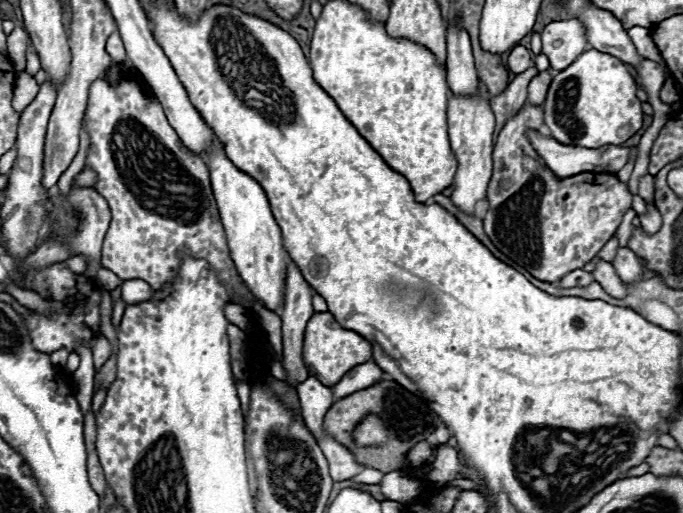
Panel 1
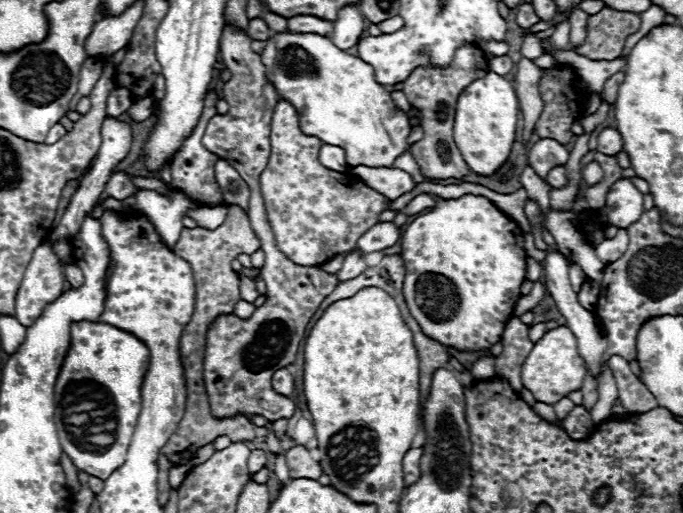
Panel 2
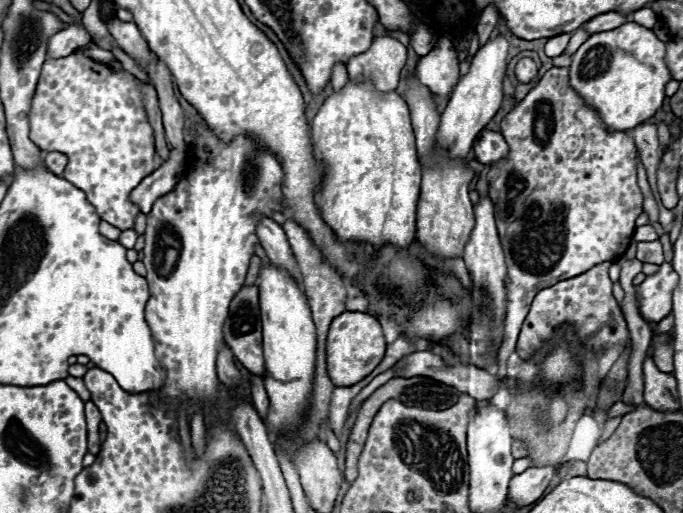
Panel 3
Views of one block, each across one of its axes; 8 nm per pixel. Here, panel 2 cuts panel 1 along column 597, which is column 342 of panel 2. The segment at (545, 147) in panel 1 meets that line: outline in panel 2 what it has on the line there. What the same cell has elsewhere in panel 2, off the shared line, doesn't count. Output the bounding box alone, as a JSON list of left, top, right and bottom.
[320,144,348,172]

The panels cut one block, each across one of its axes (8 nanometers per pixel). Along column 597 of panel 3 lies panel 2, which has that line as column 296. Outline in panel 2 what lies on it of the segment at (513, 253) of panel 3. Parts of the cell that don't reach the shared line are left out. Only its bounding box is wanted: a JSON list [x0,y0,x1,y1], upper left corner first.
[260,98,392,266]

